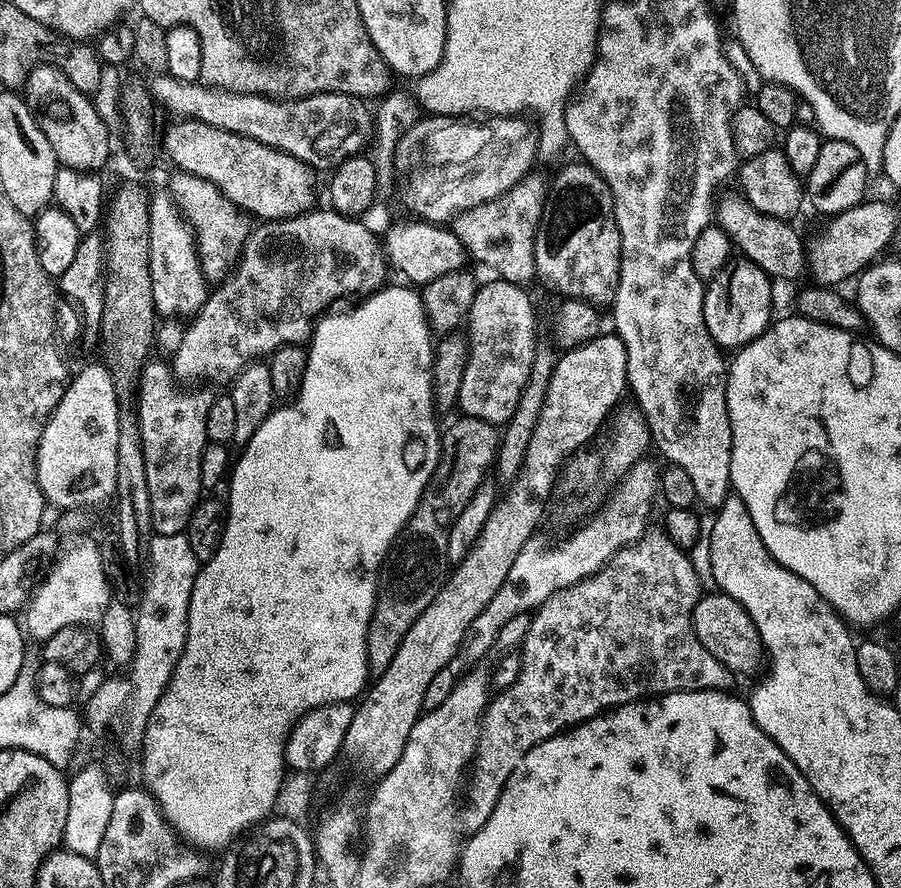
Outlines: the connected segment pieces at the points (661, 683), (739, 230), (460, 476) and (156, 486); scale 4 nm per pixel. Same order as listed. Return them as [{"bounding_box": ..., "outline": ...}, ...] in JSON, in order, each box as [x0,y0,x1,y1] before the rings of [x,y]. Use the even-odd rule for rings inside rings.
[{"bounding_box":[463,530,734,834],"outline":[[[649,530],[636,543],[613,556],[593,576],[558,590],[536,609],[522,645],[516,684],[497,691],[489,699],[488,709],[484,712],[474,767],[466,788],[463,831],[471,834],[486,826],[486,818],[494,814],[494,806],[498,806],[505,782],[519,768],[522,758],[531,748],[559,732],[585,724],[622,704],[634,704],[645,698],[661,698],[671,692],[694,690],[728,692],[734,674],[725,664],[718,662],[718,658],[714,658],[714,654],[710,654],[694,634],[692,611],[701,595],[700,579],[698,574],[694,574],[691,555],[674,546],[663,530]]]},{"bounding_box":[718,195,810,281],"outline":[[[743,195],[728,196],[718,204],[718,226],[731,238],[745,261],[761,268],[773,281],[796,280],[809,267],[810,256],[804,252],[804,240],[787,220],[779,220],[754,210]]]},{"bounding_box":[368,415,501,677],"outline":[[[461,415],[460,420],[456,420],[452,425],[445,427],[442,432],[442,455],[440,465],[436,468],[436,475],[428,484],[424,491],[424,496],[420,499],[420,504],[416,512],[408,519],[398,543],[394,548],[394,555],[391,557],[390,565],[392,569],[387,569],[383,577],[380,591],[376,596],[376,610],[372,615],[372,626],[368,631],[368,671],[373,677],[378,677],[390,666],[394,654],[398,654],[398,646],[402,646],[402,638],[406,638],[406,630],[418,622],[422,610],[434,602],[434,598],[442,590],[445,580],[450,575],[450,565],[446,546],[448,545],[448,535],[452,529],[452,523],[466,510],[468,503],[481,491],[484,475],[489,474],[490,469],[496,463],[496,452],[499,450],[501,433],[497,425],[487,424],[473,416]]]},{"bounding_box":[135,358,214,536],"outline":[[[155,358],[149,359],[139,369],[140,389],[136,392],[135,423],[140,425],[140,445],[142,458],[146,462],[146,490],[150,490],[150,514],[152,530],[157,536],[166,534],[187,533],[188,523],[194,514],[196,505],[202,499],[200,479],[202,478],[202,450],[210,443],[206,434],[206,414],[210,414],[210,406],[214,399],[202,386],[182,386],[173,365],[163,364]]]}]

